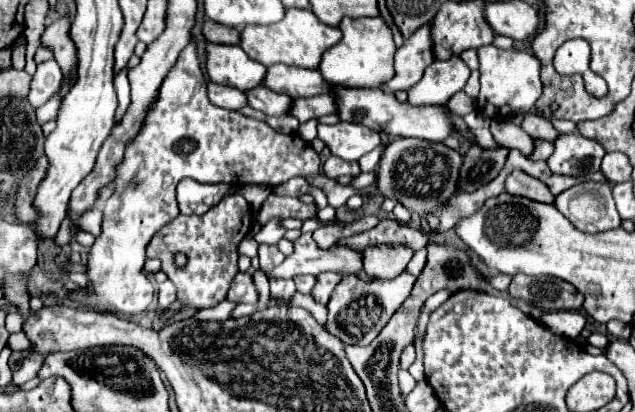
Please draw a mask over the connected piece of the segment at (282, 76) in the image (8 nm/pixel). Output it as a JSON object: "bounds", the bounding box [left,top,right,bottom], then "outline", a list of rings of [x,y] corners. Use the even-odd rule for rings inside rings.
{"bounds":[263,64,329,98],"outline":[[[285,64],[267,66],[263,86],[293,98],[329,92],[329,84],[323,80],[319,70],[307,70],[307,68],[285,66]]]}

